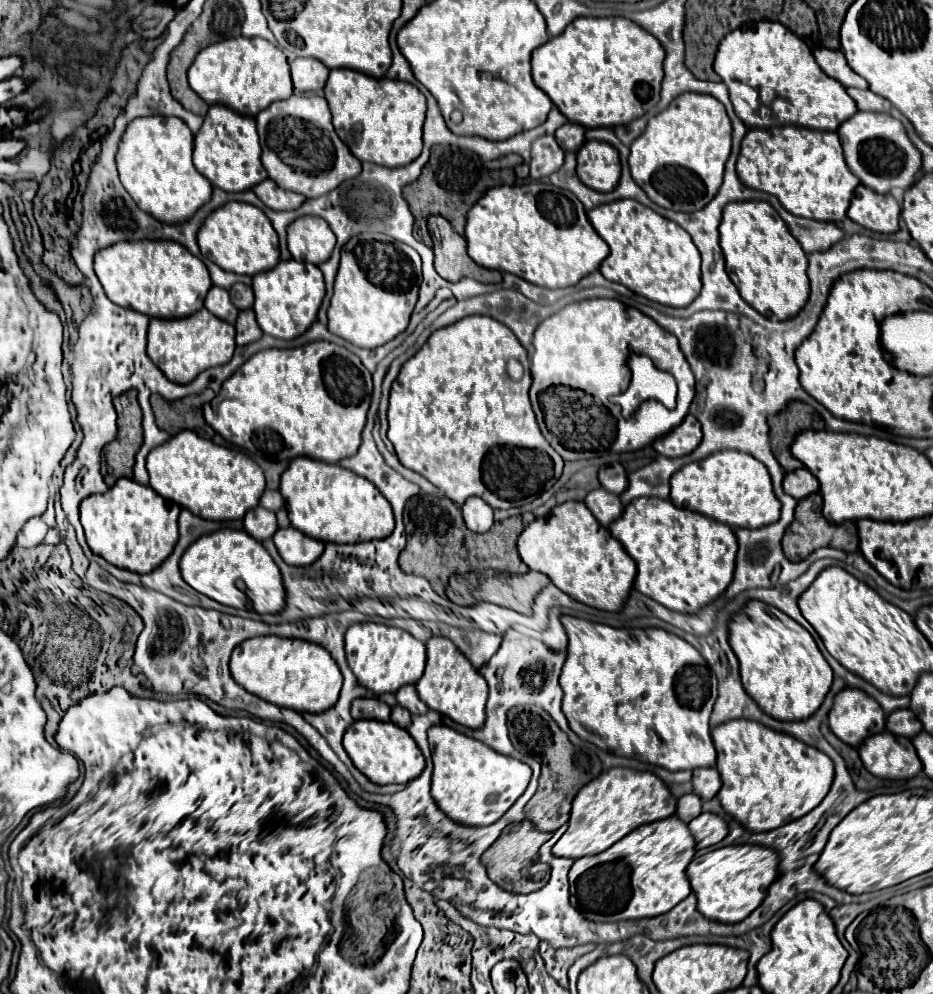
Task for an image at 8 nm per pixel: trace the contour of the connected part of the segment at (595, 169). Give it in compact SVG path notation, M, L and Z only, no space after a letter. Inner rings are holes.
M584 142L578 150L578 178L592 190L610 192L620 180L618 150L606 142Z

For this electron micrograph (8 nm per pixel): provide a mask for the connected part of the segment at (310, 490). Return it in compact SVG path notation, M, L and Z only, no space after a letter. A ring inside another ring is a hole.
M294 458L282 474L280 492L284 494L292 526L316 540L334 544L356 544L380 540L392 534L394 514L390 502L366 478L338 466L310 458Z

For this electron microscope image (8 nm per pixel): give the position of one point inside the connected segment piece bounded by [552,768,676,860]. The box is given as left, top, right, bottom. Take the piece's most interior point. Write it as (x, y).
(606, 809)

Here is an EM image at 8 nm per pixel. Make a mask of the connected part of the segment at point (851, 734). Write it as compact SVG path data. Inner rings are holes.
M844 688L836 698L828 714L830 730L846 744L860 746L870 734L884 730L886 716L880 704L866 692L856 688Z

